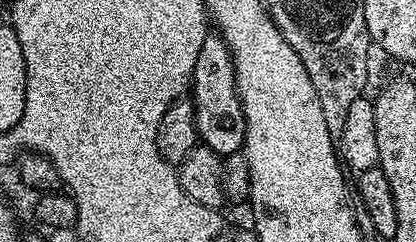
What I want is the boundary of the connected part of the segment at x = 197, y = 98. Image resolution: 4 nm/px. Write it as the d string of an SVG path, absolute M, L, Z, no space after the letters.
M210 33L206 41L202 41L198 61L194 61L190 98L192 107L196 110L196 134L199 142L221 157L239 152L244 146L246 121L240 94L236 88L232 53L219 33Z

